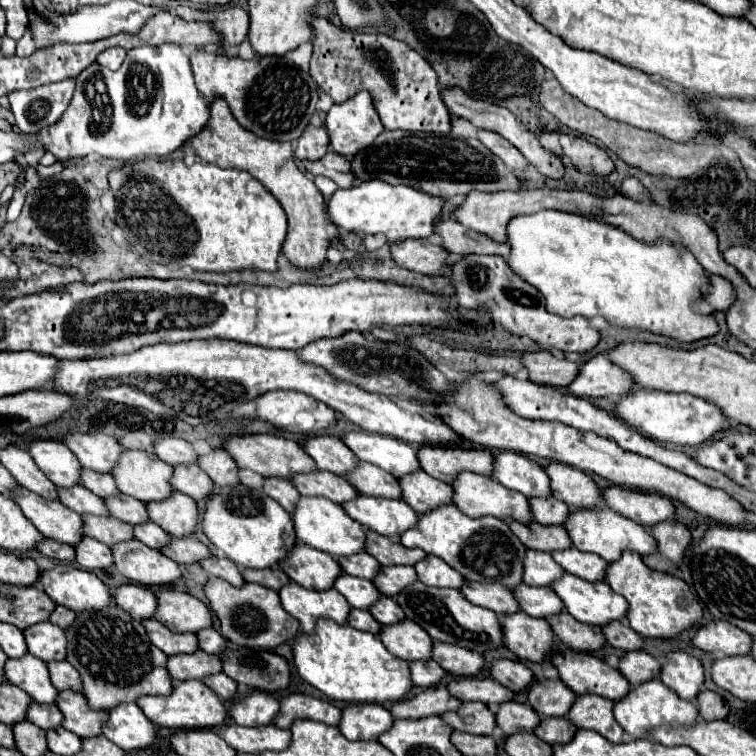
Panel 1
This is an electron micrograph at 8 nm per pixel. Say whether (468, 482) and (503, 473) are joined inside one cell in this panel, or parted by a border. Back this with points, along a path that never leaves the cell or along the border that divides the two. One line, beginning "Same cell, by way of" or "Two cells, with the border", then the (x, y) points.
Two cells, with the border (491, 475), (494, 481), (499, 482), (499, 484), (502, 484), (509, 490), (516, 490), (518, 493), (524, 494), (528, 499)

